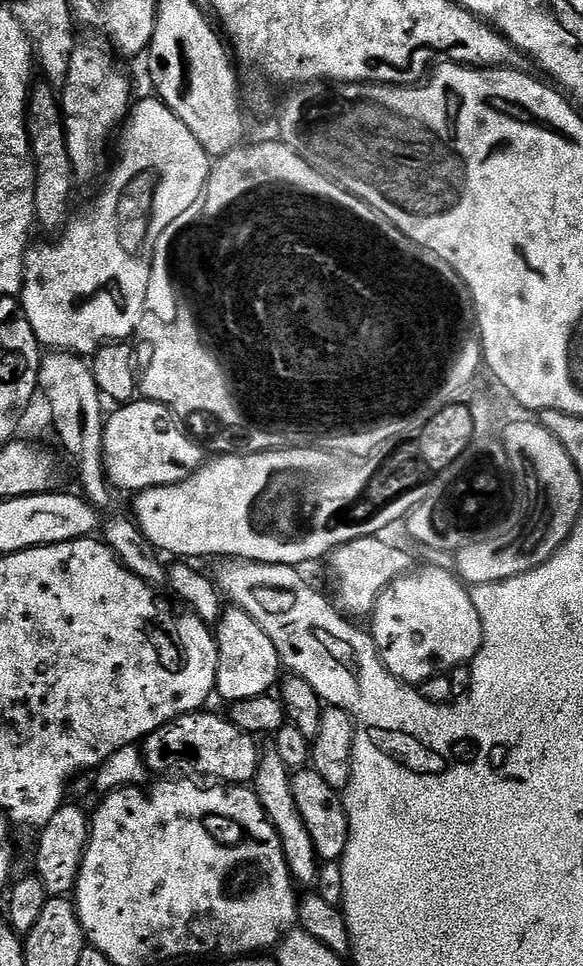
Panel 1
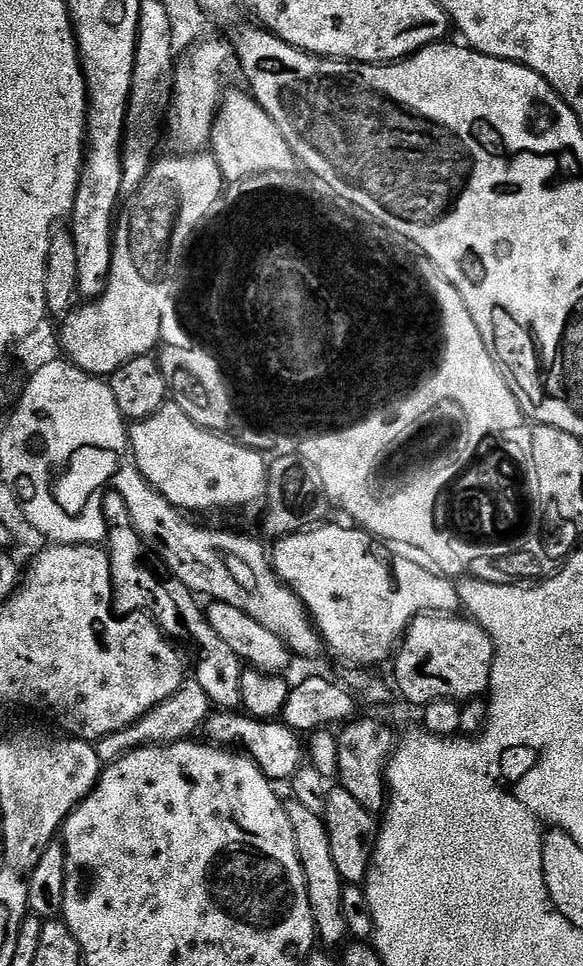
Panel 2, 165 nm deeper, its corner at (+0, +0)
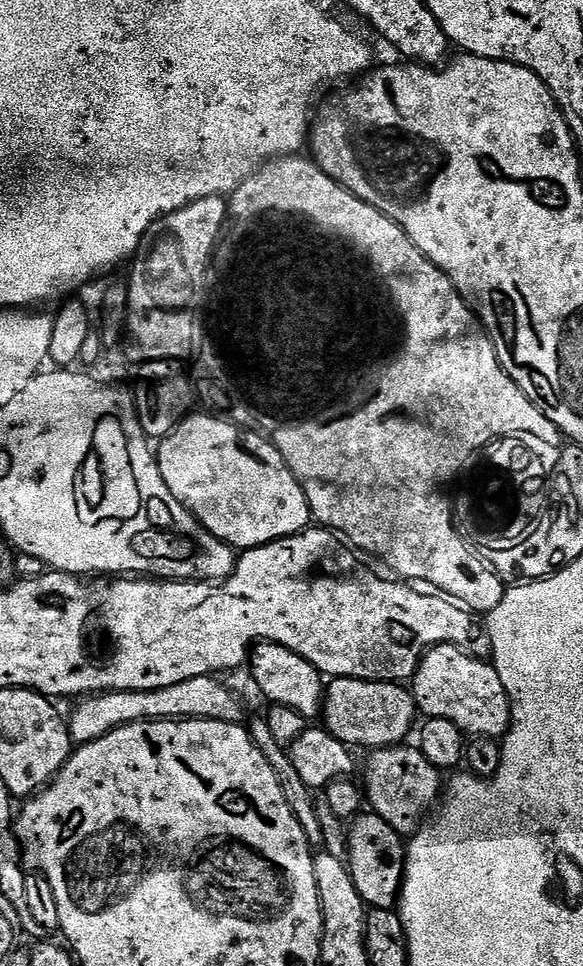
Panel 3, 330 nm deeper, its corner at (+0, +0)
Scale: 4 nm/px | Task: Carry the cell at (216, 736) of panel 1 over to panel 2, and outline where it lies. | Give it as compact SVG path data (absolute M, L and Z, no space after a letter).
M240 710L213 711L204 723L202 736L207 743L215 747L235 750L249 756L260 767L264 777L273 782L291 781L293 774L306 760L305 745L293 728L287 728L283 722L276 720L257 720Z

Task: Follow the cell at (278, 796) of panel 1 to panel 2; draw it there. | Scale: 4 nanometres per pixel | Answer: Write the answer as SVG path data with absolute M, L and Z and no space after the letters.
M295 802L285 803L284 813L288 816L294 832L294 842L308 887L310 910L319 943L321 945L324 943L328 948L337 947L336 949L339 949L348 936L346 918L342 914L342 890L345 883L341 880L338 866L334 866L334 858L330 855L330 842L328 841L328 831L324 826L324 817L321 813L306 810L306 806Z

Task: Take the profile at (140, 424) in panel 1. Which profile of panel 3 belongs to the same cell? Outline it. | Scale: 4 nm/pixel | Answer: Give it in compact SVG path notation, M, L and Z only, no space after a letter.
M189 414L180 421L180 424L170 433L159 441L158 447L155 449L156 461L158 462L158 470L162 474L162 482L166 482L166 486L170 486L170 494L174 494L174 498L178 498L178 502L182 502L182 506L187 508L196 521L202 525L210 534L214 534L219 540L224 541L229 548L233 550L247 550L250 548L261 548L275 540L281 540L287 536L296 536L303 532L305 528L313 523L314 517L312 507L308 504L306 494L302 490L302 486L294 478L292 467L288 465L287 460L282 458L282 454L272 444L272 441L265 438L259 431L239 432L228 418L221 418L216 414L203 414L204 416L195 416Z

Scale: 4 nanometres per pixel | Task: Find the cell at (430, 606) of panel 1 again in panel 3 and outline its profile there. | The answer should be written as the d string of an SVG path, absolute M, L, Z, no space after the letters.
M439 644L430 648L422 658L416 675L410 681L412 699L417 709L428 718L446 718L454 722L465 734L472 738L503 738L512 725L512 704L506 694L506 686L502 686L502 678L498 678L495 664L479 656L471 656L462 648L453 644Z

